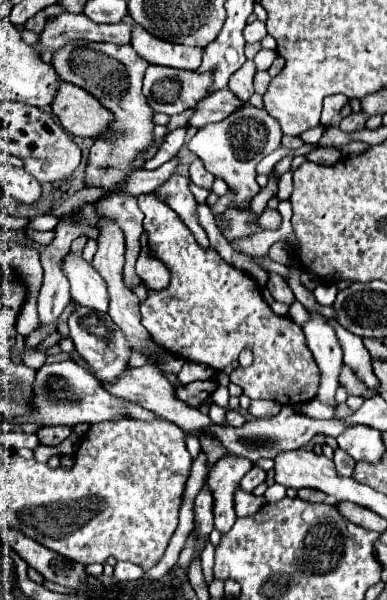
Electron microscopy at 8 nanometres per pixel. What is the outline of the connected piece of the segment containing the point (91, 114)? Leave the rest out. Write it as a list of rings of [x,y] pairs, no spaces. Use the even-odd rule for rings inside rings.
[[[69,82],[59,84],[59,92],[51,108],[61,126],[73,136],[99,138],[113,124],[113,114],[103,108],[103,104],[95,100],[95,96]]]

